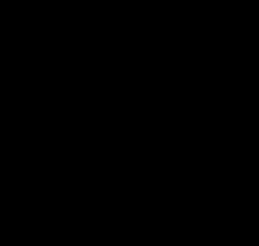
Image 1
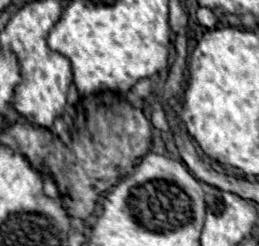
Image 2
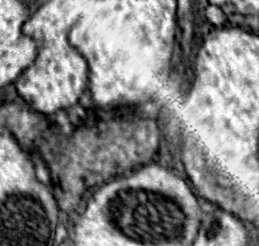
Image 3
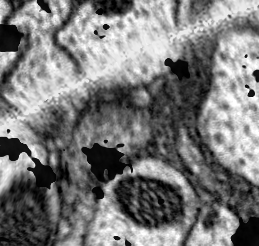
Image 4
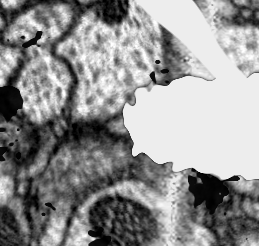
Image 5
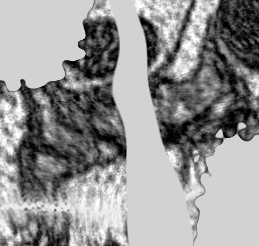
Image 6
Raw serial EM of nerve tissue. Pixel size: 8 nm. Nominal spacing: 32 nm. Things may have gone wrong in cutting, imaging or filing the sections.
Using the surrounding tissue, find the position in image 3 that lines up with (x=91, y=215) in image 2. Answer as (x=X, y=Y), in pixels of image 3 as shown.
(x=75, y=212)

